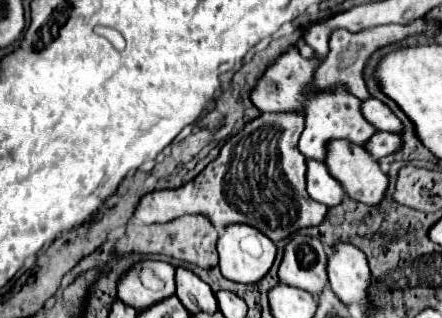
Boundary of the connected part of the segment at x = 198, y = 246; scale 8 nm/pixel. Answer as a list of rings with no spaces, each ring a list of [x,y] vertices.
[[[183,215],[175,221],[167,221],[161,225],[127,223],[125,233],[115,243],[115,255],[119,257],[127,253],[155,253],[155,255],[175,257],[203,269],[213,269],[219,261],[217,239],[219,239],[219,231],[215,229],[215,225],[211,225],[211,219],[207,215]]]

